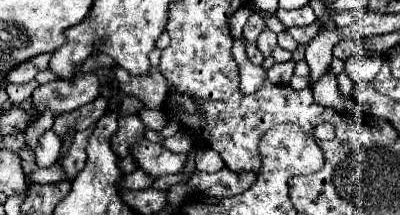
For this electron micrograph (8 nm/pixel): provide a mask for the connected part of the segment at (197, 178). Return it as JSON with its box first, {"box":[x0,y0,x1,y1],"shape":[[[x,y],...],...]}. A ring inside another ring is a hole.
{"box":[188,167,256,197],"shape":[[[228,167],[216,171],[216,173],[200,173],[196,171],[188,185],[196,189],[198,193],[210,195],[210,197],[232,197],[240,195],[254,183],[256,173],[254,171],[242,171],[234,173]]]}

